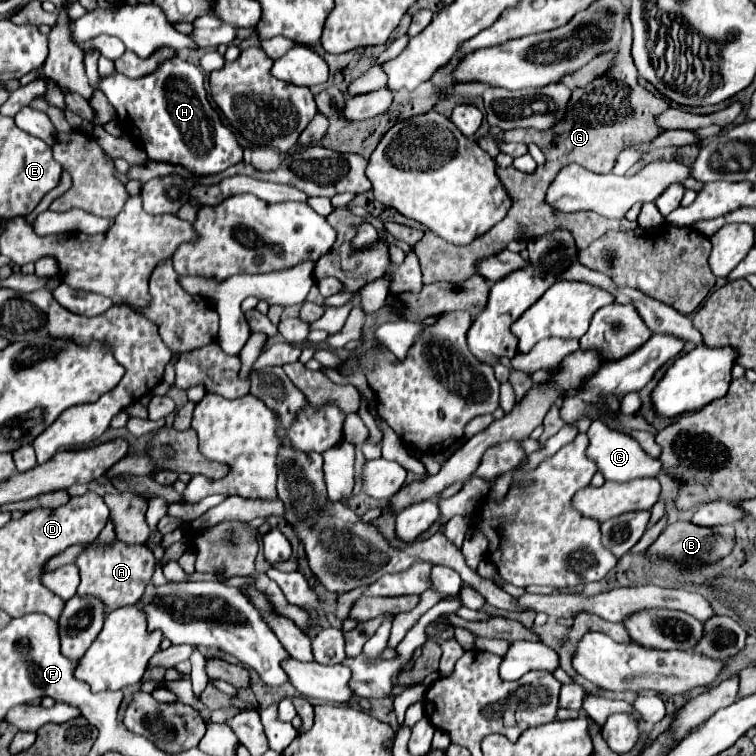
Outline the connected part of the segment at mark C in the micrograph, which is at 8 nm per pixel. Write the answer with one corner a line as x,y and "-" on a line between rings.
595,419
587,431
589,437
589,447
587,447
587,457
591,461
597,463
599,471
603,473
605,479
611,481
631,481
631,479
639,479
639,477
655,477
661,473
661,461
649,457
639,445
637,441
633,441
633,437
609,429
603,421

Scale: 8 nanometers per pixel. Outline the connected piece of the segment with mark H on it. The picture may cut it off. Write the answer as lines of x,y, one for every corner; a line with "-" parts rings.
171,57
161,69
139,79
129,79
123,73
101,79
101,91
115,107
117,125
131,139
141,139
151,161
183,165
193,175
203,177
217,175
243,161
241,145
209,105
203,83
203,73
193,63

